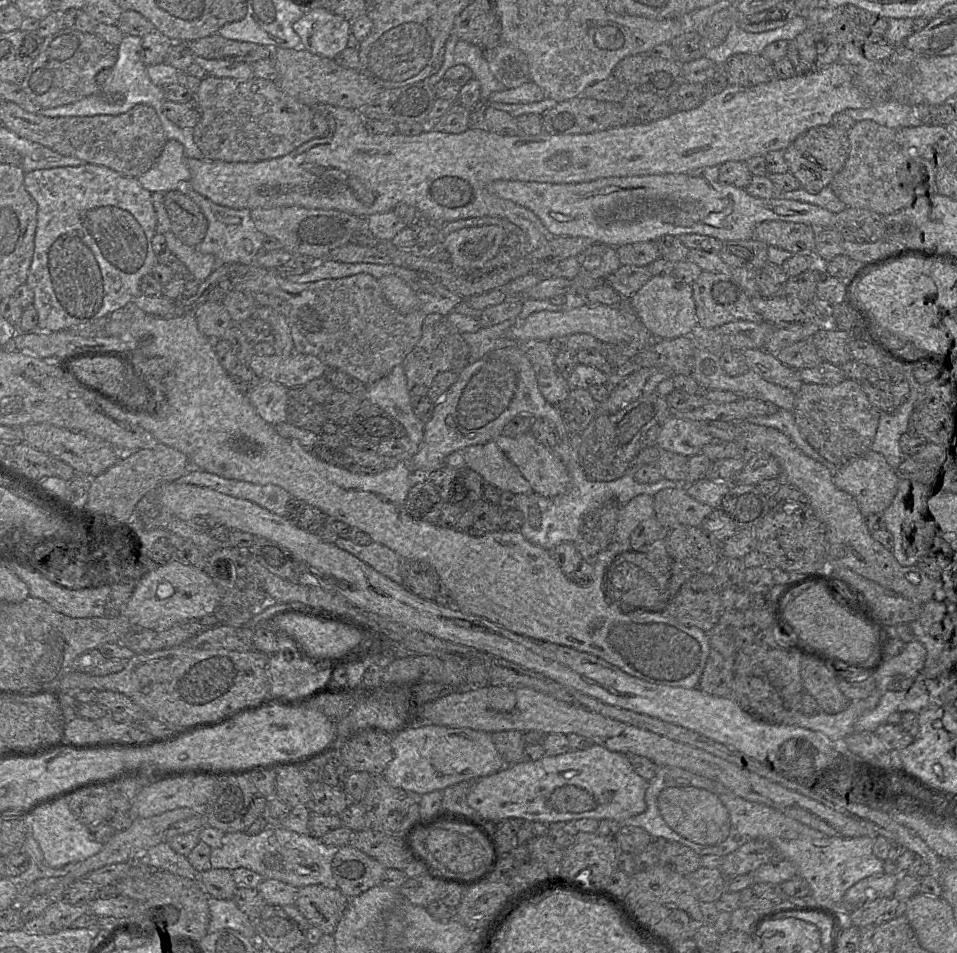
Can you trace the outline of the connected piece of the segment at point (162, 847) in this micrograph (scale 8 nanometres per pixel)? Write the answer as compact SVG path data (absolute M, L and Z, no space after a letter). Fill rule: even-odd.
M164 840L143 852L137 862L133 863L140 863L154 870L164 870L198 881L199 872L193 868L188 858L175 852Z

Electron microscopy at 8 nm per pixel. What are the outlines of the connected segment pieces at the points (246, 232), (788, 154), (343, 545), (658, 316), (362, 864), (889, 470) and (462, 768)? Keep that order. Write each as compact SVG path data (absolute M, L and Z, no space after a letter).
M183 187L183 193L200 208L208 222L206 235L195 248L203 254L212 254L214 256L215 269L223 264L253 266L257 252L263 247L262 243L265 235L255 227L251 218L251 210L217 205L190 187Z
M831 124L813 127L799 135L784 150L784 158L790 171L806 191L817 194L830 185L845 165L850 152L848 132L838 130Z
M338 538L333 545L350 553L395 583L402 584L402 558L393 550L373 541L367 545L357 545L344 538Z
M673 274L652 276L630 297L629 302L632 310L654 339L691 336L698 329L692 285L679 281Z
M350 844L340 847L332 860L332 872L337 882L337 887L349 899L380 885L386 869L379 861Z
M868 450L838 465L836 472L833 473L835 485L854 497L864 516L883 513L889 507L897 493L899 480L895 469L888 464L884 456L873 450Z
M415 725L389 733L393 759L382 773L393 787L410 794L411 798L464 781L476 781L500 771L504 760L496 749L491 734L470 728L437 725Z

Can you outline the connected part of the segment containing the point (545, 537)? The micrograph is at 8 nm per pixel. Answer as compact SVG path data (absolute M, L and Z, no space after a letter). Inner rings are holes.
M570 433L552 448L554 453L566 466L570 476L569 488L564 493L553 498L546 498L535 493L530 495L516 495L517 508L523 513L524 517L524 523L520 529L520 533L532 544L542 547L548 551L563 542L575 542L580 536L580 526L584 516L589 511L596 510L606 502L616 502L620 506L623 506L632 498L640 494L653 496L662 489L675 488L678 485L681 485L675 481L665 478L662 478L655 483L641 484L634 479L631 473L626 473L620 478L612 481L596 481L588 479L580 464L580 445L580 433ZM533 503L538 505L541 512L541 522L538 528L533 528L529 522L529 509Z

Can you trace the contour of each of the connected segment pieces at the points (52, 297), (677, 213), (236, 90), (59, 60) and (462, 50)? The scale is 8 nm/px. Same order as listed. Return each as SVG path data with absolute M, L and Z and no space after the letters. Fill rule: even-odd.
M83 164L77 167L55 167L27 172L24 177L26 190L38 204L34 254L26 283L34 292L33 305L38 313L37 331L56 332L68 330L79 324L107 317L139 296L139 284L143 276L151 274L157 264L157 254L152 249L152 239L157 234L157 217L152 204L152 193L144 189L137 178L124 177L118 172L101 165Z
M669 173L669 174L630 176L630 177L608 177L608 178L599 178L590 182L568 183L568 184L497 180L491 183L490 187L491 187L491 192L496 194L498 197L505 200L510 200L535 213L535 215L540 219L540 221L544 225L550 237L561 237L561 236L583 237L592 240L594 243L606 244L615 248L621 245L637 243L637 242L656 242L657 240L659 240L660 238L666 235L678 237L683 234L699 234L699 235L715 237L721 240L722 242L730 241L730 240L751 239L754 237L754 229L759 223L764 221L773 221L773 220L803 223L803 224L810 225L816 228L817 230L825 229L825 228L838 228L836 214L817 205L807 203L807 202L785 199L785 198L772 198L772 199L756 198L748 194L747 191L743 188L738 188L729 184L722 183L720 181L709 181L701 177L692 176L689 173Z
M205 76L193 97L201 109L193 138L205 159L227 163L259 162L285 156L315 138L314 108L289 96L275 81Z
M64 27L43 38L41 50L21 82L21 87L42 109L74 103L99 92L99 85L96 82L97 74L102 69L112 68L117 58L118 46L107 42L94 33L80 32Z
M459 40L455 46L454 63L471 69L473 78L480 83L481 102L488 102L493 92L504 91L506 87L490 71L483 50L479 46Z

